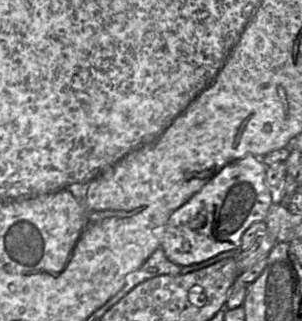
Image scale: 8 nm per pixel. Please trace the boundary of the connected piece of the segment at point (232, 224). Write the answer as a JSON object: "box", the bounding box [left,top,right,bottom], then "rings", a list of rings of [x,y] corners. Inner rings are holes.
{"box":[160,155,276,266],"rings":[[[254,155],[224,166],[186,203],[169,217],[160,234],[160,248],[179,266],[201,263],[220,253],[238,249],[244,232],[255,222],[264,221],[276,193],[266,181],[266,165]]]}

